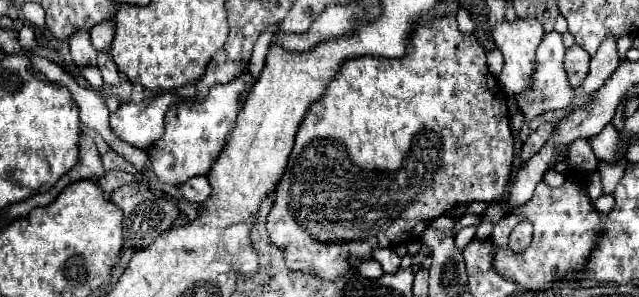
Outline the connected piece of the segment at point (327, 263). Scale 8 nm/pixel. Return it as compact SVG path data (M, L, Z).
M446 16L438 18L432 24L420 24L412 34L412 44L408 46L402 58L380 58L380 56L358 56L350 58L342 64L336 78L330 82L326 94L314 102L296 134L296 144L290 154L288 166L284 170L282 180L274 192L274 204L268 212L266 226L270 240L284 252L286 266L292 272L304 272L318 276L322 280L340 280L348 276L356 276L356 268L352 260L372 260L372 252L376 248L394 248L400 244L412 244L420 240L422 232L430 226L430 222L444 212L456 208L466 202L496 202L506 196L508 184L512 178L512 160L514 160L514 138L510 130L508 108L504 100L504 90L498 80L490 74L486 66L486 52L478 44L474 36L460 34L456 18Z

